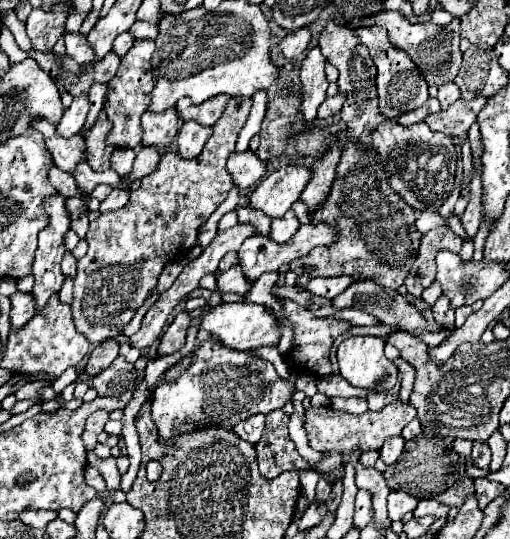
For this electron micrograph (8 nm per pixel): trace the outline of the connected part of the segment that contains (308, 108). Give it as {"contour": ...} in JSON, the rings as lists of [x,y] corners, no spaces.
{"contour":[[[319,46],[309,48],[305,58],[301,60],[301,70],[299,70],[299,78],[303,86],[301,110],[303,110],[303,120],[309,124],[315,120],[317,108],[325,100],[325,90],[329,86],[325,72],[323,72],[323,64],[325,64],[325,58]]]}

